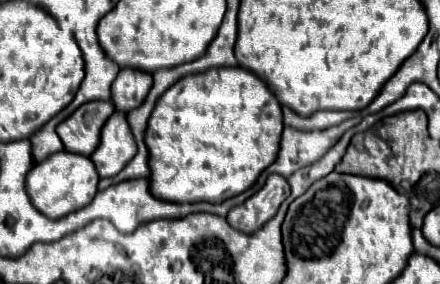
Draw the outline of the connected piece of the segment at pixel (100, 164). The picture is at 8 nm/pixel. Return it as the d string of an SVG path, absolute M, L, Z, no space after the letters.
M115 112L107 120L107 126L103 126L103 138L99 150L91 154L91 160L95 162L99 176L109 178L119 174L135 154L137 154L137 144L129 128L127 114Z

